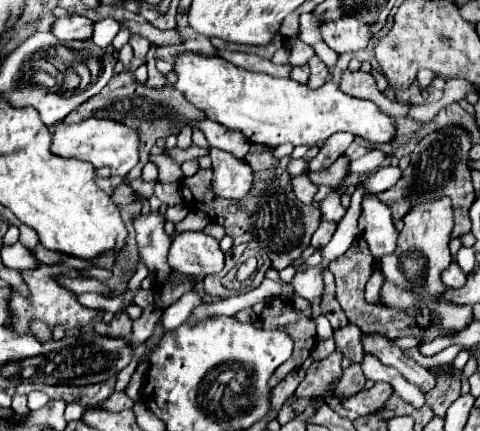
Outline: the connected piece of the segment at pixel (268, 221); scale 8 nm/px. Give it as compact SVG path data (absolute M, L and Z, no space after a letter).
M251 144L251 150L245 154L247 164L253 170L253 186L243 200L221 200L213 194L207 170L199 170L191 178L183 178L183 204L193 212L205 212L213 222L221 224L227 236L233 238L233 244L257 242L259 248L271 258L275 270L283 270L289 264L301 260L303 250L309 246L309 240L317 226L321 224L321 212L313 206L305 206L297 200L291 186L291 176L287 172L291 156L277 160L273 156L275 148Z

